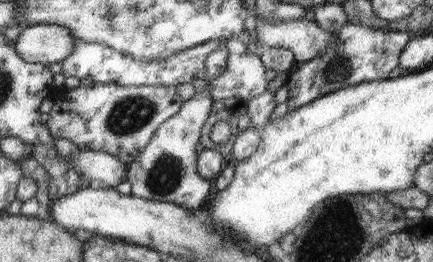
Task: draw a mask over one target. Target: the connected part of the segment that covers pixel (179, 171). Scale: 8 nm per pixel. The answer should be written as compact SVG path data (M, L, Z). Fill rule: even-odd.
M216 54L207 58L206 63L206 78L208 79L209 85L204 91L196 92L191 99L185 101L179 112L174 114L169 120L166 120L153 135L153 138L149 141L149 144L141 151L141 154L136 158L135 161L130 162L127 167L126 180L132 184L131 195L146 198L147 200L161 201L161 202L174 202L178 206L185 207L187 210L200 209L202 206L207 208L209 206L209 192L211 192L211 183L209 179L203 178L197 172L197 142L200 142L202 135L203 125L209 118L210 112L212 111L212 104L214 100L210 95L211 84L213 80L220 74L223 74L229 70L230 56L225 54Z

